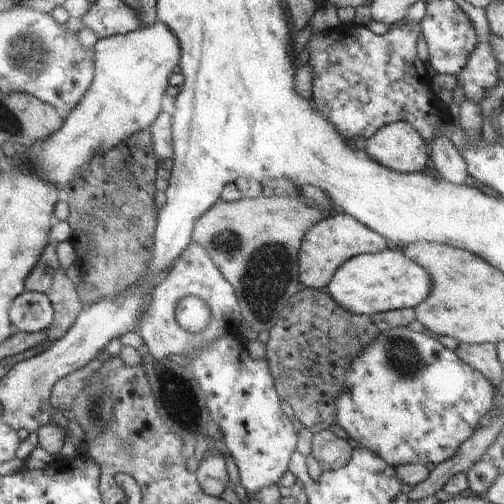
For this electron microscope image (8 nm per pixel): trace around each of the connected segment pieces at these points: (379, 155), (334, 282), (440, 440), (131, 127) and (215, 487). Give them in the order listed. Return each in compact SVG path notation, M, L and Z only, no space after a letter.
M406 121L380 127L366 142L365 151L393 171L415 173L430 164L429 146Z
M390 245L377 253L362 253L343 262L327 284L329 295L355 315L371 317L377 312L414 308L431 294L433 281L425 268L410 260L400 246Z
M399 326L390 330L380 331L379 335L369 341L368 345L359 352L357 359L353 361L345 376L345 386L337 396L337 422L349 434L352 440L356 440L360 447L366 447L370 452L376 453L393 467L406 463L420 463L428 467L443 463L451 459L458 451L460 444L468 440L472 433L479 427L480 418L486 415L494 406L495 386L481 375L481 372L474 371L469 364L463 363L453 350L450 350L432 336L412 331L407 327Z
M159 20L128 34L99 38L93 48L95 74L90 90L79 106L65 115L59 131L25 150L39 176L56 185L61 193L94 156L103 155L129 136L152 126L161 112L168 77L177 70L180 54L175 36Z
M209 452L195 470L200 488L211 497L220 497L228 486L229 478L226 472L224 456Z

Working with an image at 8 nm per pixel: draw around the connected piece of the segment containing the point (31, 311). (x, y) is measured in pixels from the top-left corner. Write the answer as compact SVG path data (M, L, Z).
M36 291L23 292L12 303L11 319L18 330L27 333L48 329L53 319L49 295Z

